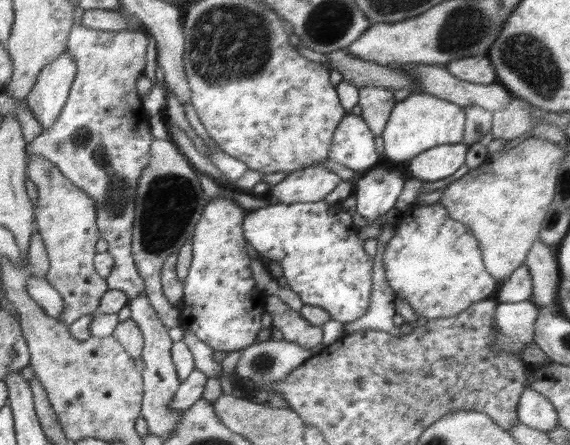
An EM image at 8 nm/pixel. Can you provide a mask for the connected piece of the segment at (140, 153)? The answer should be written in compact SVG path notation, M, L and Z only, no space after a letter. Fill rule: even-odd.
M75 19L69 31L67 49L77 62L77 75L73 79L71 91L55 123L26 145L26 156L39 154L47 158L69 181L93 198L97 206L97 228L109 244L107 252L115 259L111 275L105 280L108 290L124 290L127 298L135 299L145 290L143 279L138 275L131 256L135 196L141 171L151 160L149 148L154 138L149 129L149 115L143 109L142 98L137 94L136 87L137 79L145 69L148 34L145 31L101 31L87 28Z

